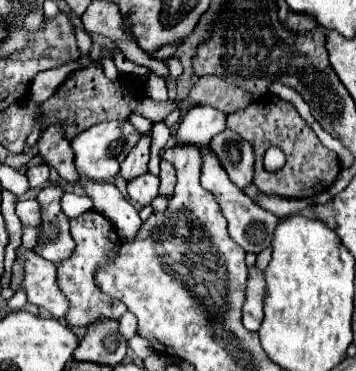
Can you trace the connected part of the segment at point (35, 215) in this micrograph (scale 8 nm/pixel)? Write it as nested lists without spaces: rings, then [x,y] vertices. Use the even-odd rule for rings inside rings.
[[[22,200],[16,204],[16,214],[22,222],[22,228],[40,224],[40,206],[36,200]]]

